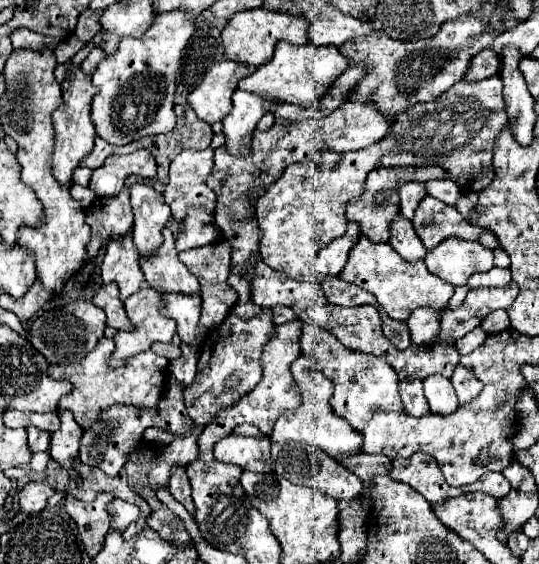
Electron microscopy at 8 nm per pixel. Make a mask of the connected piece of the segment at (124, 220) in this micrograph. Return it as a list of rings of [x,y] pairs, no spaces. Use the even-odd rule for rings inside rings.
[[[124,187],[113,198],[95,200],[91,208],[85,210],[87,224],[91,226],[91,236],[113,236],[119,238],[127,234],[133,226],[129,189]]]

